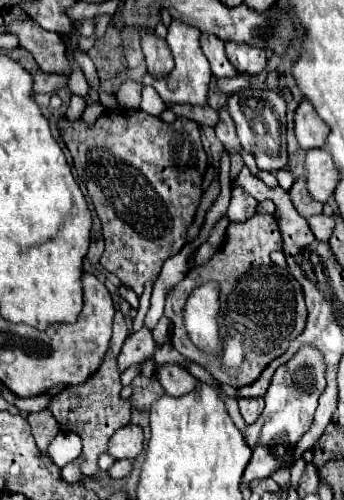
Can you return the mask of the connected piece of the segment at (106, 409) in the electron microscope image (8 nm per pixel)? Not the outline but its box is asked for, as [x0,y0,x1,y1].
[48,311,130,475]

